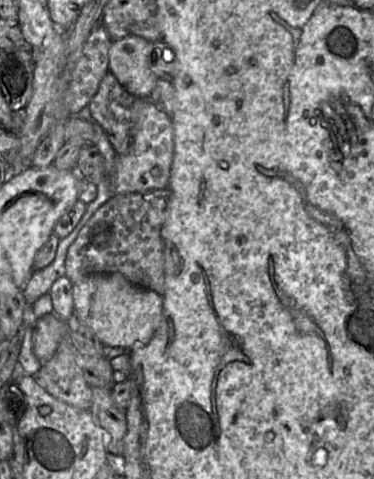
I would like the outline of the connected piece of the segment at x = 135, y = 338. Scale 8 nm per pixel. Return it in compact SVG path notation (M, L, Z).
M121 273L92 274L73 288L74 314L105 346L129 351L147 344L163 317L163 297L154 290L137 286Z

